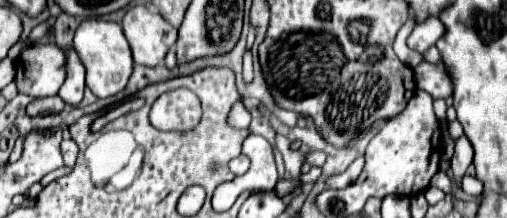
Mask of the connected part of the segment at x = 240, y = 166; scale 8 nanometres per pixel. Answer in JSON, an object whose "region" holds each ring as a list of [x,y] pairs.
{"region":[[[245,154],[237,156],[235,160],[231,160],[231,162],[229,162],[229,170],[231,170],[235,176],[241,176],[241,174],[245,174],[245,172],[249,170],[249,158],[247,158]]]}

